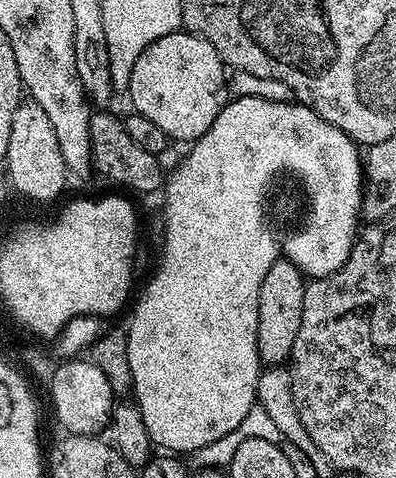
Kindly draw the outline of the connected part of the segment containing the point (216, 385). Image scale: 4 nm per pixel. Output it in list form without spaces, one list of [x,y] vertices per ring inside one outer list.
[[[264,98],[231,99],[223,103],[216,122],[212,122],[210,129],[189,145],[189,152],[182,163],[164,180],[166,245],[162,248],[162,261],[159,262],[154,277],[147,282],[146,289],[143,290],[142,297],[130,316],[130,328],[125,329],[128,366],[132,366],[134,383],[132,400],[143,416],[150,439],[159,449],[170,454],[201,453],[202,449],[216,442],[216,438],[224,438],[224,434],[236,430],[236,426],[240,426],[244,419],[244,414],[256,407],[255,396],[260,373],[257,352],[257,298],[260,284],[268,274],[269,268],[281,259],[290,260],[310,278],[327,276],[340,270],[340,266],[344,266],[344,262],[350,257],[350,250],[360,228],[363,183],[364,160],[360,155],[359,145],[355,144],[348,134],[320,119],[305,104],[297,102],[272,102]]]

